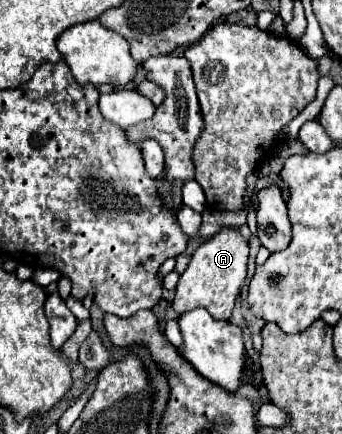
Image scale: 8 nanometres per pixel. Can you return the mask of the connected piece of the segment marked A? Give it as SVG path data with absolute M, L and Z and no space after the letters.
M223 227L217 235L213 235L207 243L199 245L199 249L195 251L189 267L177 281L175 299L171 307L179 315L183 315L185 311L191 311L193 307L205 307L213 315L213 319L227 321L231 317L235 299L239 297L245 285L247 257L249 257L249 245L241 237L239 229Z

